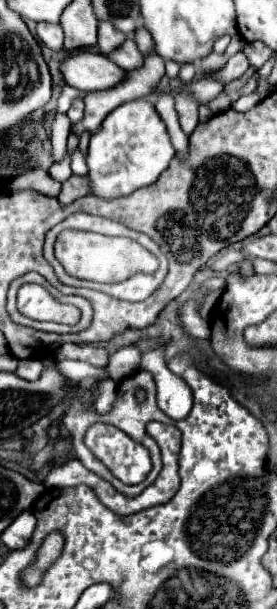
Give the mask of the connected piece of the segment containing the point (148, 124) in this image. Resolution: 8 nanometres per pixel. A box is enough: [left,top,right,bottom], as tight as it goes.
[86,98,176,198]

